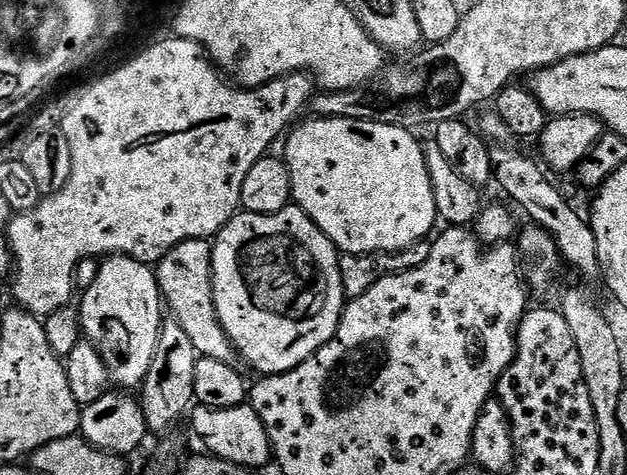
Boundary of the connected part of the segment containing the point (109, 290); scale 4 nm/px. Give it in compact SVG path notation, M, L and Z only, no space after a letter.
M110 256L101 259L99 265L97 280L82 292L80 304L78 300L78 319L82 336L87 343L96 347L98 354L102 354L102 362L106 362L109 381L121 389L136 390L143 384L150 370L150 362L154 362L160 325L166 319L166 308L162 303L160 287L156 281L153 265L144 264L129 256Z

